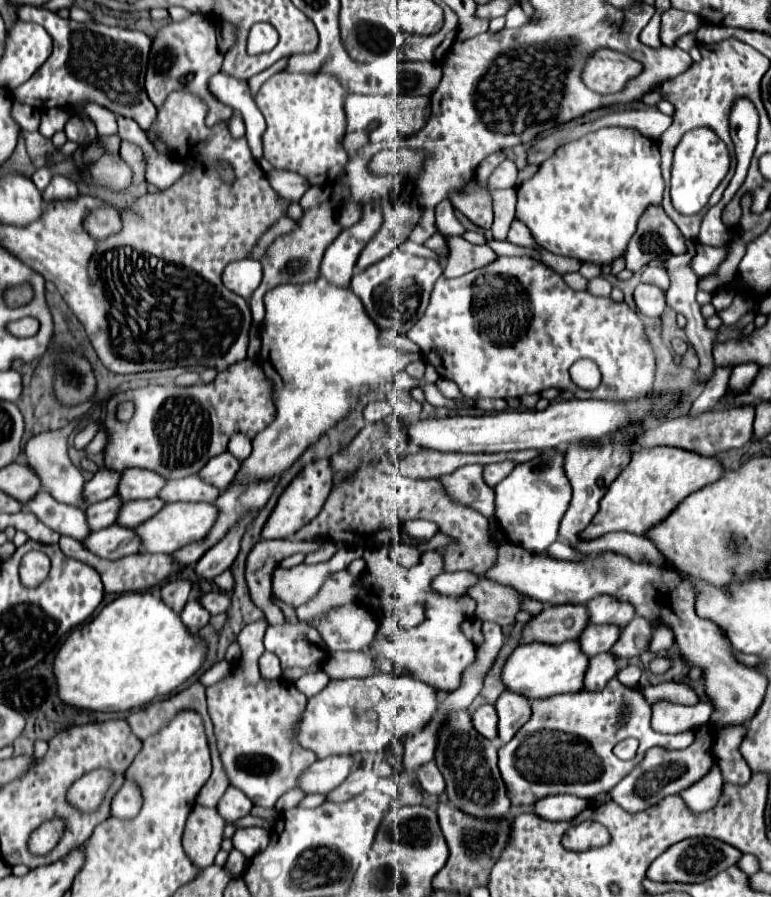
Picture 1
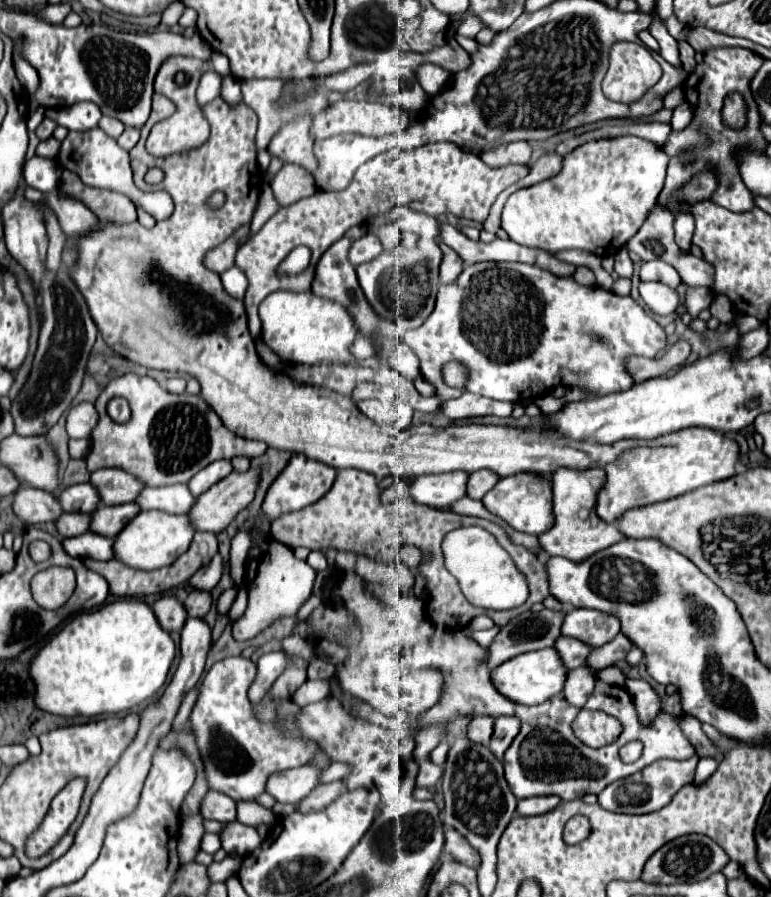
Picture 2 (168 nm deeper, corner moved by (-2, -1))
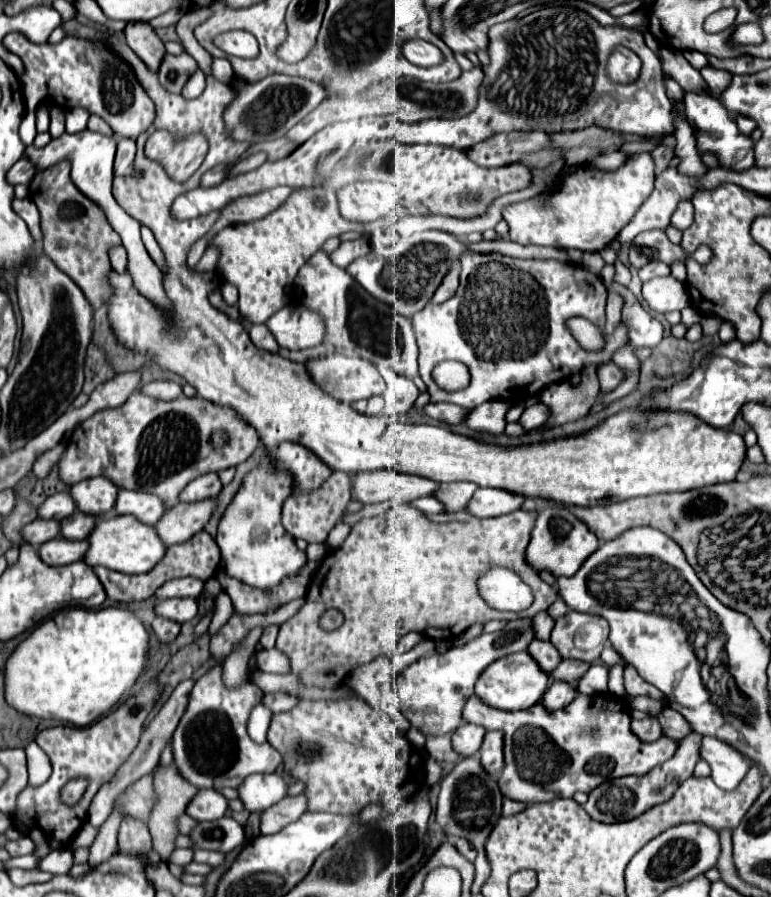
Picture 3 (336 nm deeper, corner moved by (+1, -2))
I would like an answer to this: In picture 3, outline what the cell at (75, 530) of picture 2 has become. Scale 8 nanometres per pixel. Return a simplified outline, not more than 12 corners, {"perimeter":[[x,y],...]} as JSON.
{"perimeter":[[35,519],[21,529],[25,541],[43,545],[61,537],[61,523]]}

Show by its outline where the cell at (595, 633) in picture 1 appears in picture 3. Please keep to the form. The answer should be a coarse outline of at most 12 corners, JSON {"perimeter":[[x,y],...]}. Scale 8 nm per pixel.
{"perimeter":[[535,639],[529,649],[545,673],[551,673],[561,655],[551,641]]}

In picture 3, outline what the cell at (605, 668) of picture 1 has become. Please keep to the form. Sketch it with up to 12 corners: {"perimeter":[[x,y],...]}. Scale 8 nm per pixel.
{"perimeter":[[553,681],[543,695],[547,709],[563,709],[577,695],[567,681]]}

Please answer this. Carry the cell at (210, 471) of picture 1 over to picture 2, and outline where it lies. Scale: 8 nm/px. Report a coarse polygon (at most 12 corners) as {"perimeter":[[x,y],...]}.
{"perimeter":[[218,460],[200,470],[188,488],[200,496],[232,472],[228,460]]}

